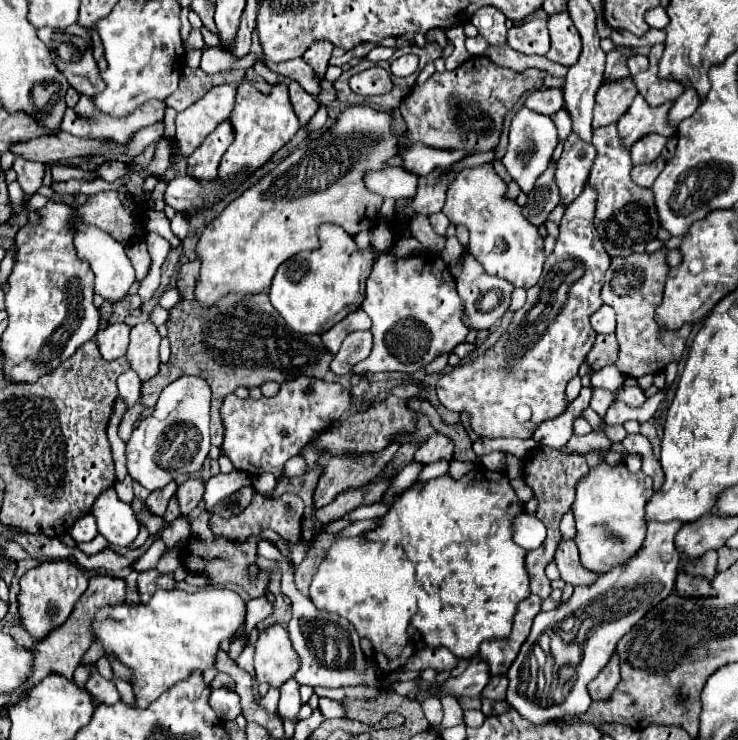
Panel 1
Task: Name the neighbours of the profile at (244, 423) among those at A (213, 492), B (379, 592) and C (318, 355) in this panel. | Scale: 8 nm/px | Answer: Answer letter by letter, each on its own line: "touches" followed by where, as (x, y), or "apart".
A: touches (244, 471)
B: apart
C: touches (220, 418)

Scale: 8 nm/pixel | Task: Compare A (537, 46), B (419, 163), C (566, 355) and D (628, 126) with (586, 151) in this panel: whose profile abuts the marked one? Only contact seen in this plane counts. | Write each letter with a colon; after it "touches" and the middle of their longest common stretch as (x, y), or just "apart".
A: apart
B: apart
C: touches (579, 194)
D: apart

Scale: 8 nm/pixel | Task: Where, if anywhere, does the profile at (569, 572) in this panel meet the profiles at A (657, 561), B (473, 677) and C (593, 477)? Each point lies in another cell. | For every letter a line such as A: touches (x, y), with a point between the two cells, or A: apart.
A: touches (588, 583)
B: apart
C: touches (581, 562)

